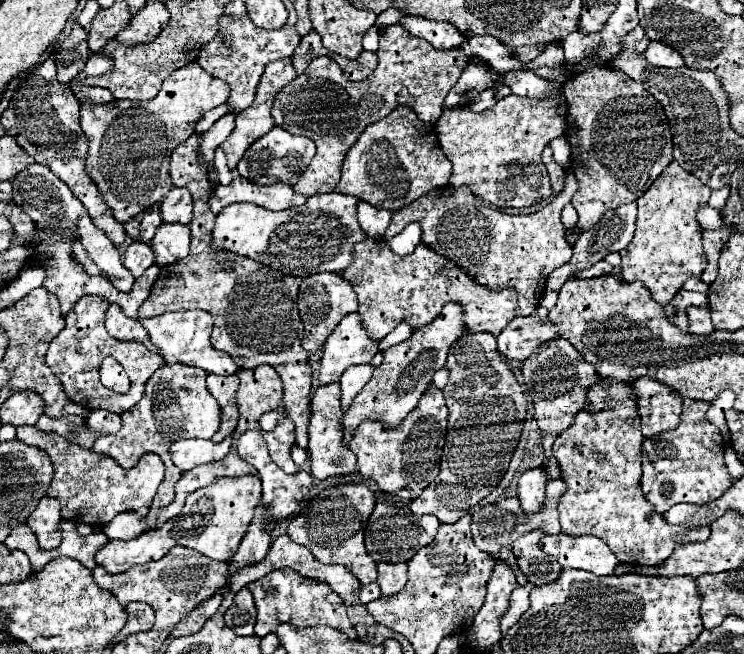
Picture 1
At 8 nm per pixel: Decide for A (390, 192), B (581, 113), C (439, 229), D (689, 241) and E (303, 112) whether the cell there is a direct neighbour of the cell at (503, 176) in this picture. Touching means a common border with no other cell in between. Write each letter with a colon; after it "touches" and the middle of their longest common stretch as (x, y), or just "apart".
A: touches (444, 154)
B: touches (565, 125)
C: touches (471, 192)
D: apart
E: touches (440, 116)

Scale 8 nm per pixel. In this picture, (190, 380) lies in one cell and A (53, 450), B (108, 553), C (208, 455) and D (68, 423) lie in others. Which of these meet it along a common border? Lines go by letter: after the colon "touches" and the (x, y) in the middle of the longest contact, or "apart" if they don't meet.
A: touches (130, 468)
B: touches (132, 538)
C: touches (180, 440)
D: touches (94, 440)

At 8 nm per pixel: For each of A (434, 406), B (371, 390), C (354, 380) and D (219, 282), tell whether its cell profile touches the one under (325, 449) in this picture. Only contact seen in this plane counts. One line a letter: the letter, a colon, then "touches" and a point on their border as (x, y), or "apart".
A: touches (353, 454)
B: touches (343, 429)
C: touches (339, 397)
D: touches (308, 420)

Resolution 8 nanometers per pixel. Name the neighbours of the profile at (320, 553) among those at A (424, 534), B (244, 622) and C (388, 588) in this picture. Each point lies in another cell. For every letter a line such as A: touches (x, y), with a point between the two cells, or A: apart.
A: touches (364, 535)
B: apart
C: touches (377, 572)

